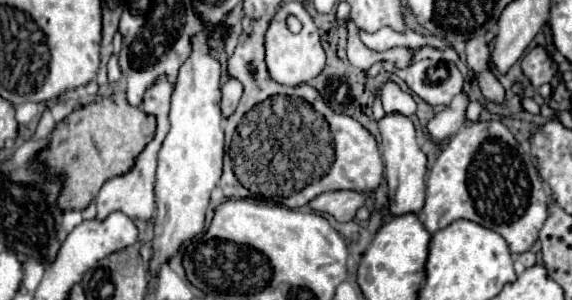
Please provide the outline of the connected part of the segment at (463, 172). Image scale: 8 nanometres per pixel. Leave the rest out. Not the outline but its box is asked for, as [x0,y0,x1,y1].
[419,121,549,253]

